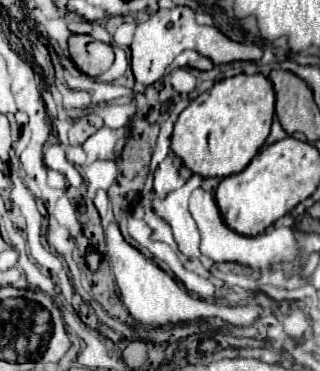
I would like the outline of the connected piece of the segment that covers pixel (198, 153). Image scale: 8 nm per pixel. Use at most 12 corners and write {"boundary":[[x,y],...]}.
{"boundary":[[239,74],[197,96],[171,150],[193,174],[239,174],[265,146],[275,90]]}

